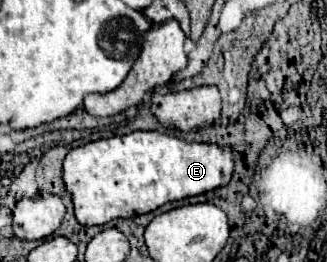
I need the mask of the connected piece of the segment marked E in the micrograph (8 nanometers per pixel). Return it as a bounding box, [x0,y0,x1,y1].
[63,130,235,226]

